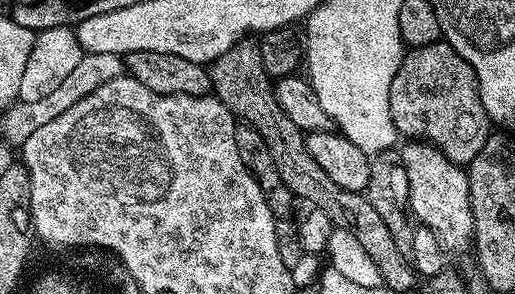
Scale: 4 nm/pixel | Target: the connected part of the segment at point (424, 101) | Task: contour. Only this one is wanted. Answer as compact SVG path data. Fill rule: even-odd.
M445 42L411 48L403 55L400 70L396 70L396 78L392 78L388 106L399 137L410 142L434 145L453 164L470 165L476 154L480 154L487 136L492 132L490 115L484 110L484 102L480 98L478 75L473 66L464 58L460 58L460 54L456 54L456 50L452 50L452 46Z

